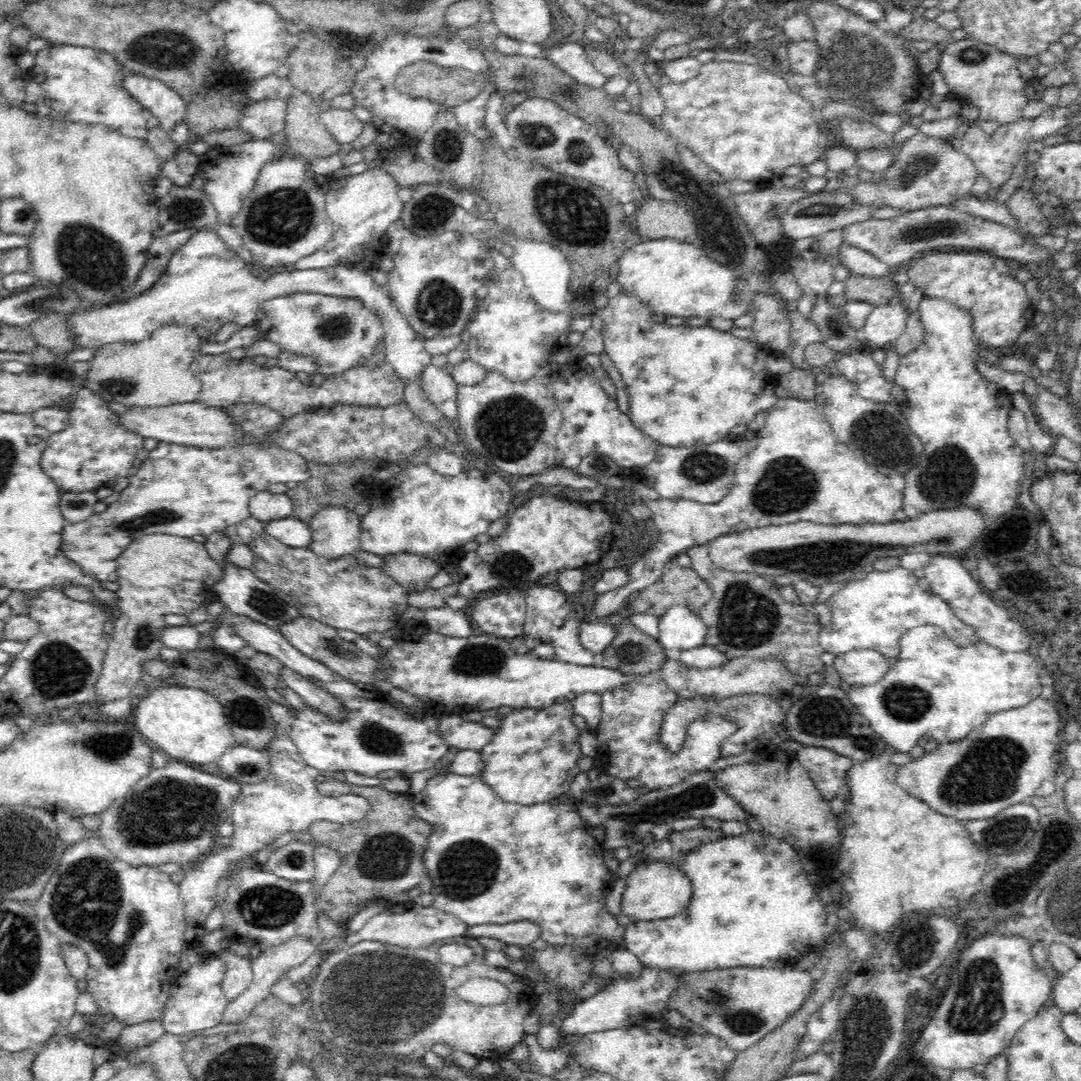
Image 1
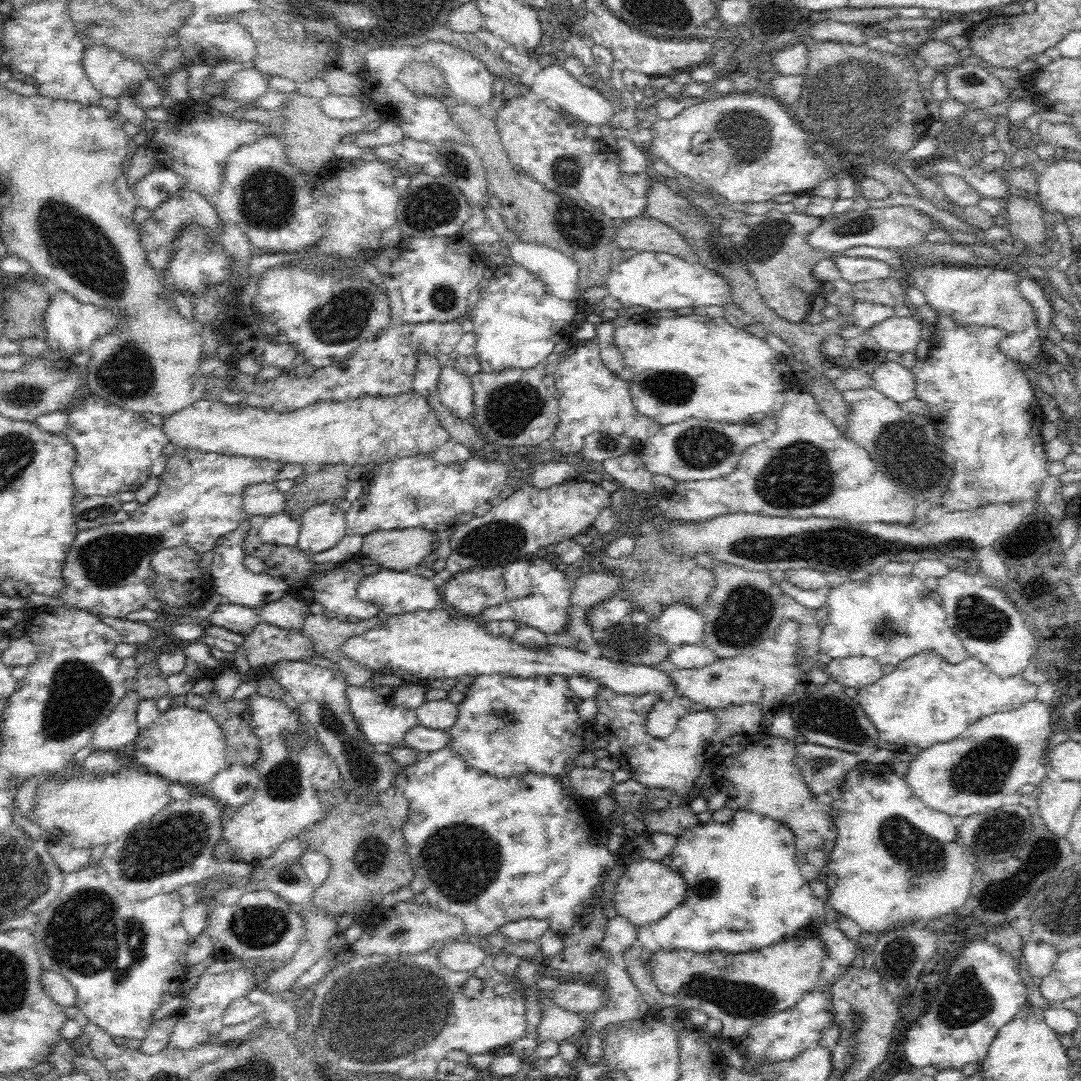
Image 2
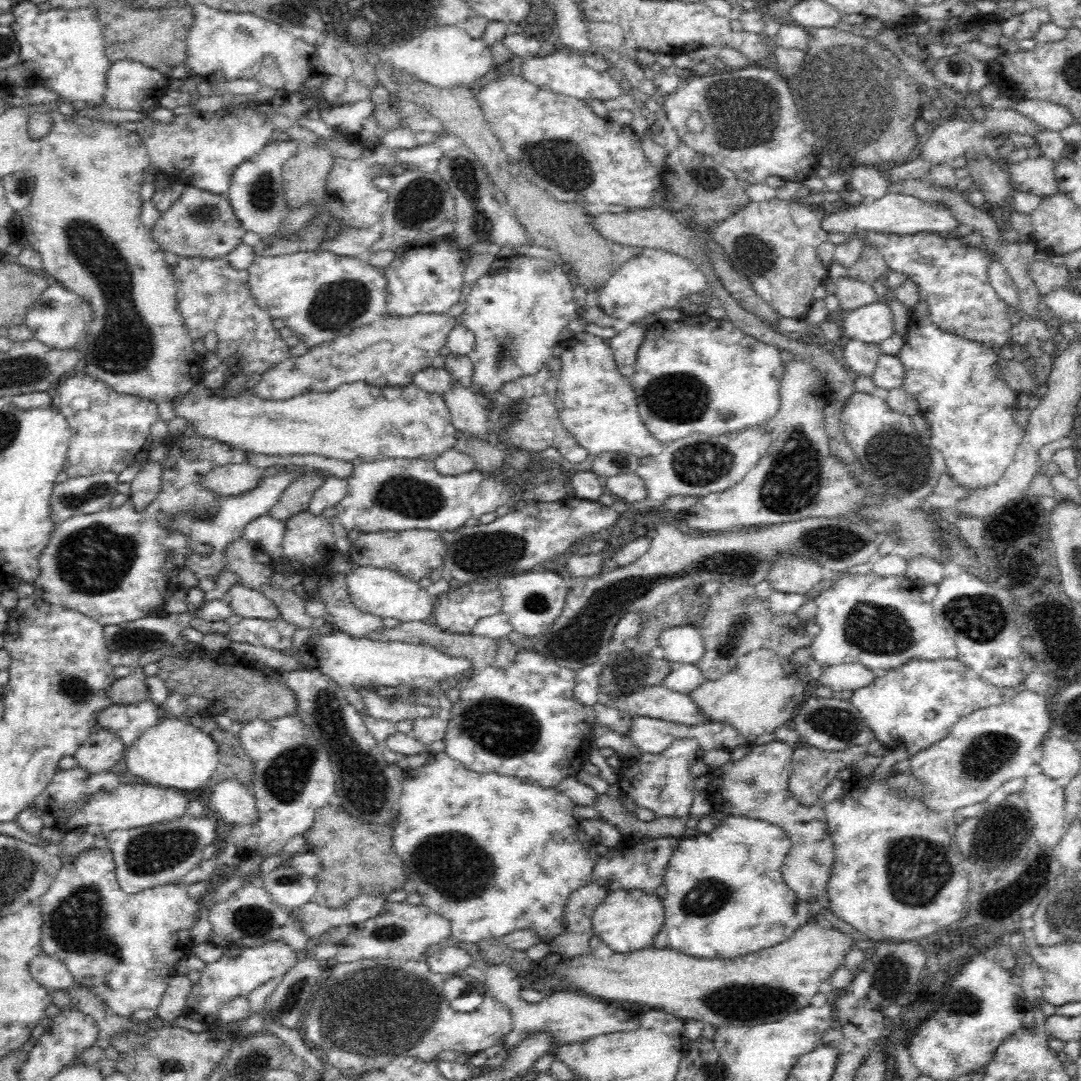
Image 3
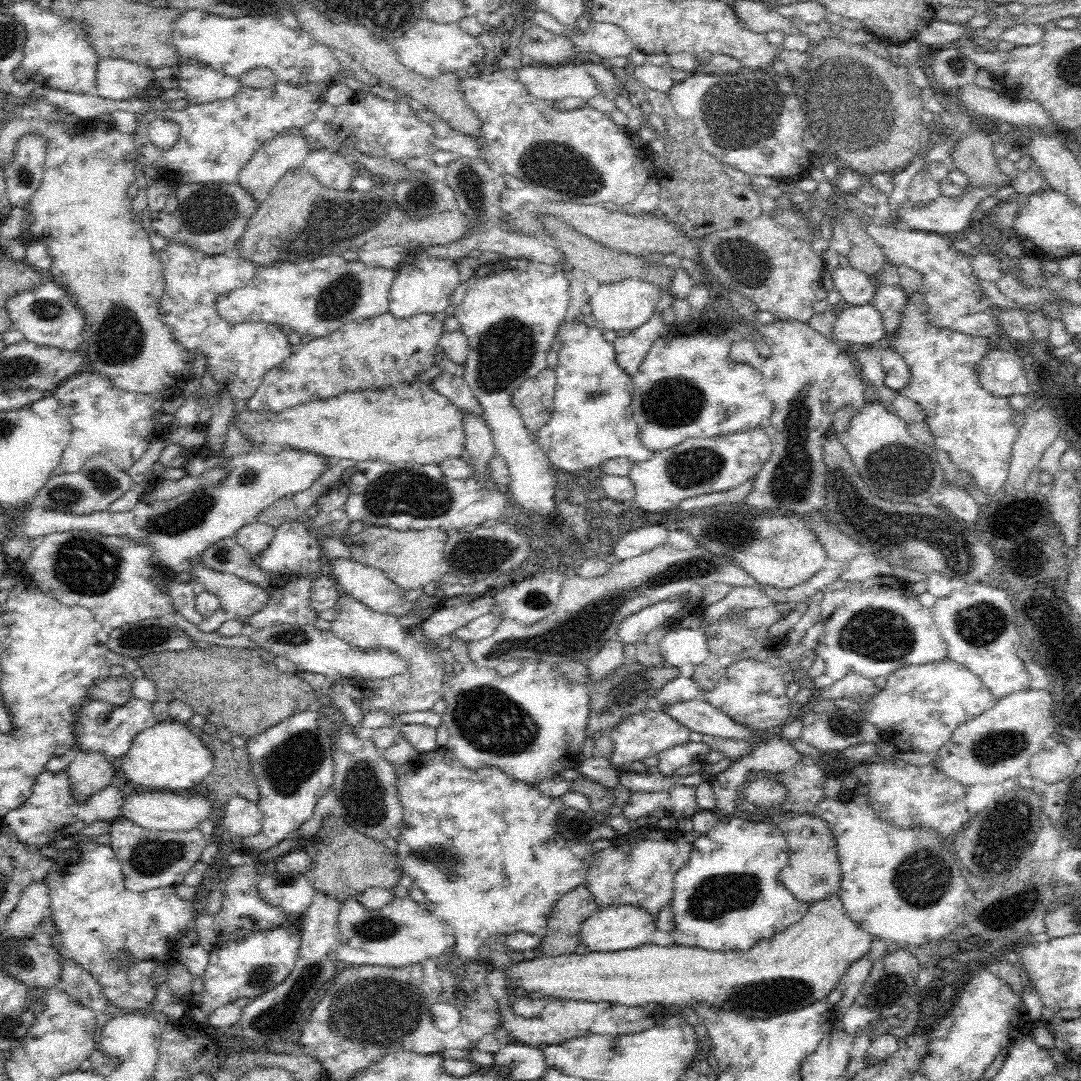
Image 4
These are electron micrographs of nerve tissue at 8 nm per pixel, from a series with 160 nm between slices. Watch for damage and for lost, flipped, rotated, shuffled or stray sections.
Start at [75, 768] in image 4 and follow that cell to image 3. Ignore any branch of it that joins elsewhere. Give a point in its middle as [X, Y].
[102, 752]

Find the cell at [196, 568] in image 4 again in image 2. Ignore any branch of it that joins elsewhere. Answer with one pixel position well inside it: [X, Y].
[289, 613]

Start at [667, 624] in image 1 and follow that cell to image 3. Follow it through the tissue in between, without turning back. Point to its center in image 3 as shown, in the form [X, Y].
[683, 645]

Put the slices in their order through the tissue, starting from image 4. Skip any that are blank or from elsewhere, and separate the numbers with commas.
4, 3, 2, 1

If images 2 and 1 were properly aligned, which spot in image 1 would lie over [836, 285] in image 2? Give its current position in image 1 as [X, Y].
[824, 275]

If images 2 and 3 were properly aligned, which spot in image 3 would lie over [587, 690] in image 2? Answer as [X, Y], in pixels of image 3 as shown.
[585, 704]

